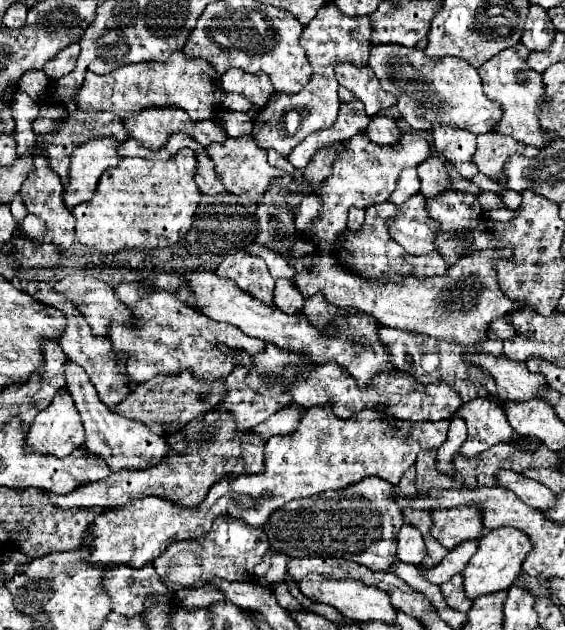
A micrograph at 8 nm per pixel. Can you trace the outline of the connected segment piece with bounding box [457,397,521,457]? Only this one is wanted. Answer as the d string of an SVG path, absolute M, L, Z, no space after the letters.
M477 397L473 401L463 403L457 415L465 419L469 429L469 437L461 447L461 453L465 457L475 457L501 441L521 443L519 435L511 429L503 407L495 401Z

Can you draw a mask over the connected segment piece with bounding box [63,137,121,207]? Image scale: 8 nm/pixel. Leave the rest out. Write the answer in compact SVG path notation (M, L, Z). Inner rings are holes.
M101 137L79 145L71 153L71 183L63 193L63 201L67 207L75 207L91 199L95 183L99 181L103 171L107 167L115 167L121 161L121 157L117 155L119 145L121 143L115 137Z

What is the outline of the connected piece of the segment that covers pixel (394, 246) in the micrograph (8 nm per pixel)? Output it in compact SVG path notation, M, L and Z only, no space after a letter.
M391 201L367 207L365 221L359 231L345 229L337 235L337 239L333 243L333 257L341 263L343 269L349 269L361 277L397 277L397 275L433 277L433 275L443 275L447 271L447 263L439 253L431 253L431 265L429 265L427 255L421 255L421 257L407 255L405 249L391 237L391 233L387 229L387 221L391 217L395 217L395 209L397 207Z

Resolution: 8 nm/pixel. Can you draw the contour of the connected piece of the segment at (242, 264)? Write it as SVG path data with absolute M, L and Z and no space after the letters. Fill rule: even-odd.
M245 251L225 255L215 273L223 279L231 279L241 291L245 291L253 299L265 305L275 306L273 303L275 281L261 257L249 255Z

